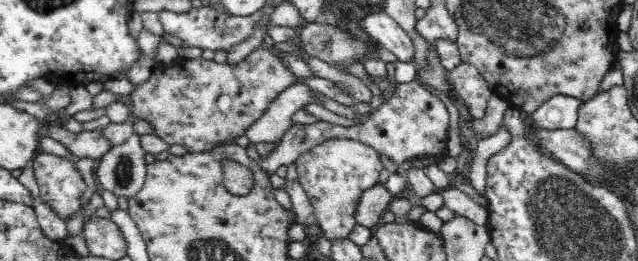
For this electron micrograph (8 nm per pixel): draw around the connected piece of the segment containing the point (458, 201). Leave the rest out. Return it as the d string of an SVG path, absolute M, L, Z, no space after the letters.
M450 186L448 189L438 189L444 201L444 206L454 211L456 215L468 218L478 225L488 224L488 210L478 205L474 199L470 198L459 188Z

